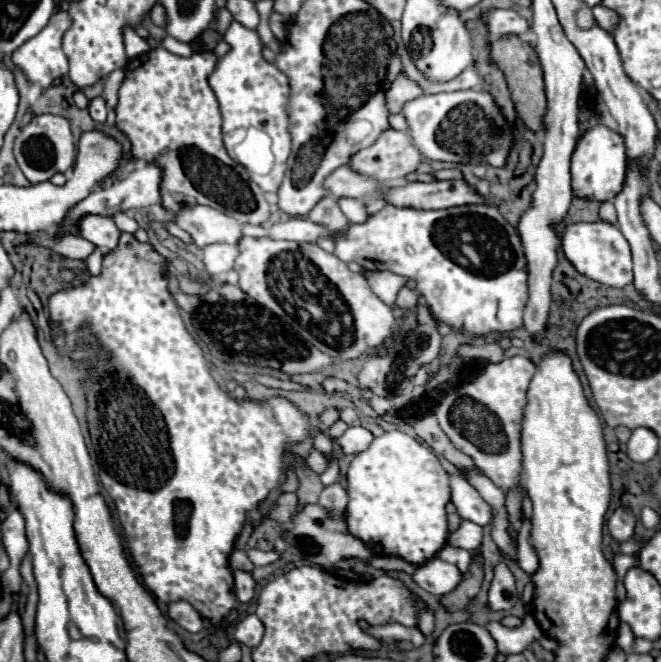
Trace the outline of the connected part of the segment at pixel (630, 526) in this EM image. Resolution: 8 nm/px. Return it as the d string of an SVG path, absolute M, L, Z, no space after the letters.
M617 508L611 514L611 518L607 520L607 528L609 528L609 534L613 536L613 540L627 542L635 534L635 516L625 508Z

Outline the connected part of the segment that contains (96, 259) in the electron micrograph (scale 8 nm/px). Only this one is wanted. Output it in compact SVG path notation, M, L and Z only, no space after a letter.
M95 246L95 250L91 252L91 256L85 260L85 262L87 262L87 268L89 268L89 274L97 276L97 274L101 272L101 258L103 258L101 248L97 248L97 246Z

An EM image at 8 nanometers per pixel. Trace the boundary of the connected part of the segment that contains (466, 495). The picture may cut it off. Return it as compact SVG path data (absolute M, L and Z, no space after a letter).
M449 474L449 482L451 482L451 502L455 504L459 516L479 526L491 524L489 504L481 500L479 492L459 474Z

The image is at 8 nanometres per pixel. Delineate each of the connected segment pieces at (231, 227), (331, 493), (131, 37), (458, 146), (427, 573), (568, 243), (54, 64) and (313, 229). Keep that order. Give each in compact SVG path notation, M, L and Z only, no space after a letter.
M203 204L191 208L181 206L175 214L175 222L193 238L199 248L215 242L237 244L241 238L241 224L237 220Z
M335 482L321 492L317 504L323 506L331 514L331 518L341 518L341 512L347 506L347 492L339 482Z
M129 26L123 28L123 42L125 42L125 54L127 54L129 58L135 58L135 56L145 54L145 52L149 50L147 40L143 40L141 36L137 36L135 30L129 28Z
M459 90L449 94L419 96L403 106L403 116L415 146L429 160L457 162L459 156L471 164L487 162L499 168L505 164L509 144L513 142L509 124L505 124L505 118L497 104L493 104L493 96L489 96L489 92Z
M433 558L425 566L419 566L411 574L411 578L425 592L429 592L433 596L443 596L443 594L453 592L459 586L463 574L459 572L459 568L455 564L449 564L449 562L443 562L439 558Z
M581 222L565 228L563 250L569 262L587 278L597 280L609 288L623 288L633 282L631 248L621 230L609 222Z
M61 10L51 16L49 24L33 40L27 40L13 52L13 64L23 70L31 86L45 90L55 78L67 74L67 58L61 50L61 38L69 26L71 16Z
M289 218L287 222L279 222L275 226L271 226L271 238L275 240L295 240L295 242L315 242L319 236L327 236L329 232L325 232L325 228L321 228L319 224L313 224L309 218Z

